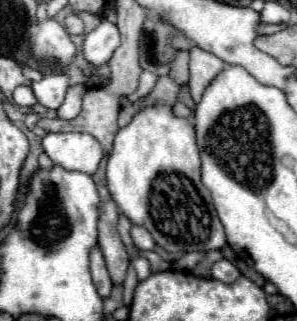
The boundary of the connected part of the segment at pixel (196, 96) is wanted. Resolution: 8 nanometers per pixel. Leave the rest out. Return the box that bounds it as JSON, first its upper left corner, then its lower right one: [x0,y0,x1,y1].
[189,48,225,102]

